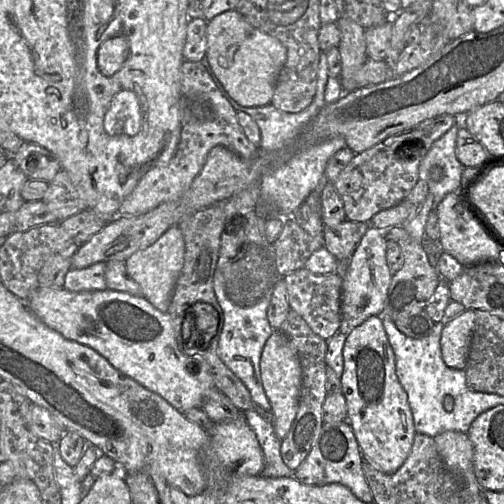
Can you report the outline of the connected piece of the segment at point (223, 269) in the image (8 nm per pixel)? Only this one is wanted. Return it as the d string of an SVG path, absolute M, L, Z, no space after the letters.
M256 211L243 215L243 217L246 220L245 241L233 258L219 254L213 278L215 296L224 318L217 353L222 362L246 386L255 403L253 409L242 411L242 413L263 451L264 469L259 475L269 478L291 477L293 472L285 465L281 457L282 440L274 431L271 404L265 394L260 373L263 348L274 332L267 319L267 309L273 289L282 277L277 271L273 243L269 242L264 234L267 218Z

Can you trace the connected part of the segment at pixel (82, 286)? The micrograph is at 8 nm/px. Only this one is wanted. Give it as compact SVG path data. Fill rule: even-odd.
M98 262L88 267L71 268L65 275L64 288L72 292L106 290L106 262Z

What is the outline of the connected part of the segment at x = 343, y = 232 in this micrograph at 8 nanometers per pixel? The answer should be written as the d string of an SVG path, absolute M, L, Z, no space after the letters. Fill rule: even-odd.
M347 219L333 227L325 226L324 247L339 261L348 261L369 227L367 222Z

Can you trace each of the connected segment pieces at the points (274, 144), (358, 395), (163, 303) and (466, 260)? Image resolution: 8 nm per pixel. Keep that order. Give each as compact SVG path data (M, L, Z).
M321 51L320 53L316 93L314 99L312 103L305 110L298 113L288 113L281 111L276 107L274 107L272 104L268 104L266 106L259 106L259 107L245 107L239 105L229 96L229 94L227 93L227 91L225 90L219 79L215 76L206 56L204 56L204 58L200 62L206 68L213 82L215 83L219 91L222 93L222 95L226 98L226 100L231 104L231 106L237 112L245 112L246 114L251 116L251 118L256 122L256 124L260 129L260 134L261 134L261 143L260 143L261 152L275 153L286 149L291 143L293 143L297 139L297 137L299 136L300 132L304 129L304 127L312 119L314 119L317 116L317 114L320 112L320 110L326 105L326 102L324 100L324 95L325 95L325 86L329 77L326 51Z
M371 316L349 331L343 347L343 361L343 373L340 380L342 393L346 399L347 420L357 439L363 459L378 471L393 474L409 456L416 432L408 396L397 378L395 355L381 317Z
M177 225L168 228L152 245L133 253L125 262L129 276L138 283L141 295L156 309L167 312L184 264L185 242Z
M457 192L447 194L435 209L440 229L439 245L442 251L452 255L464 267L480 262L498 261L499 249L461 204Z

